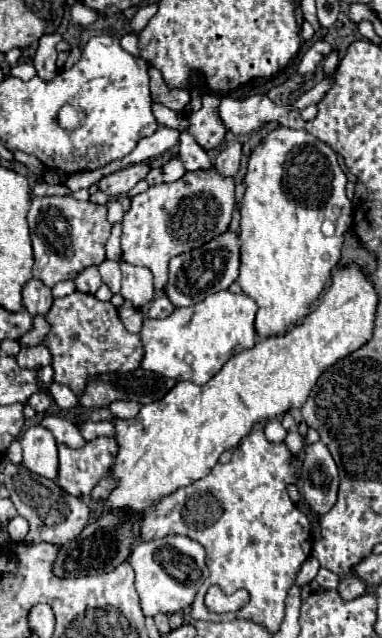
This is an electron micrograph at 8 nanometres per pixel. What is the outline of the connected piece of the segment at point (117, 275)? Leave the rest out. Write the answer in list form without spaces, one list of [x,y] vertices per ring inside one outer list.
[[[104,259],[98,269],[100,269],[100,275],[102,275],[102,281],[110,287],[110,291],[112,291],[112,293],[120,293],[120,283],[122,283],[120,261]]]

